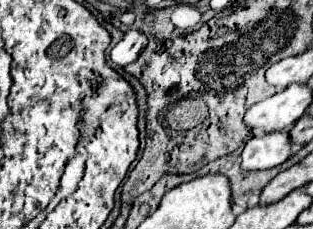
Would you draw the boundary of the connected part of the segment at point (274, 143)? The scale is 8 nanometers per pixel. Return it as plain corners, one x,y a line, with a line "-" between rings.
269,132
263,136
253,136
243,148
243,170
265,170
283,164
291,158
291,138
289,132

